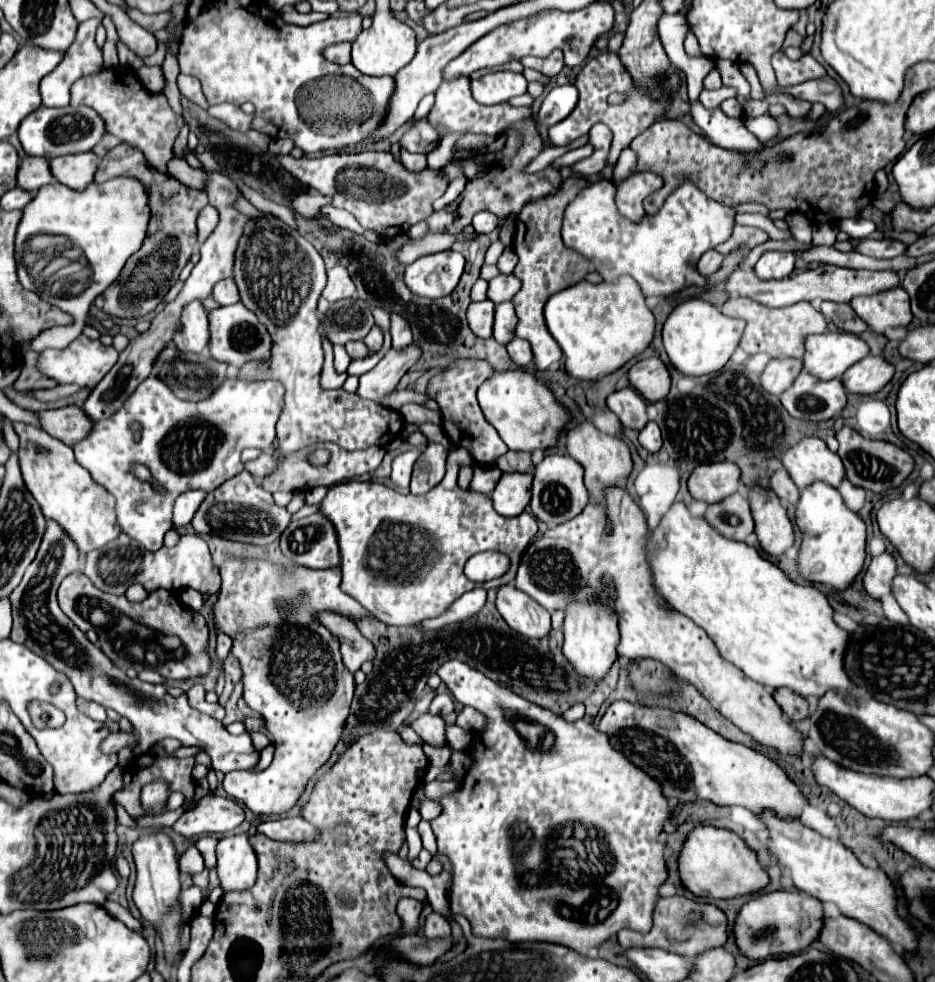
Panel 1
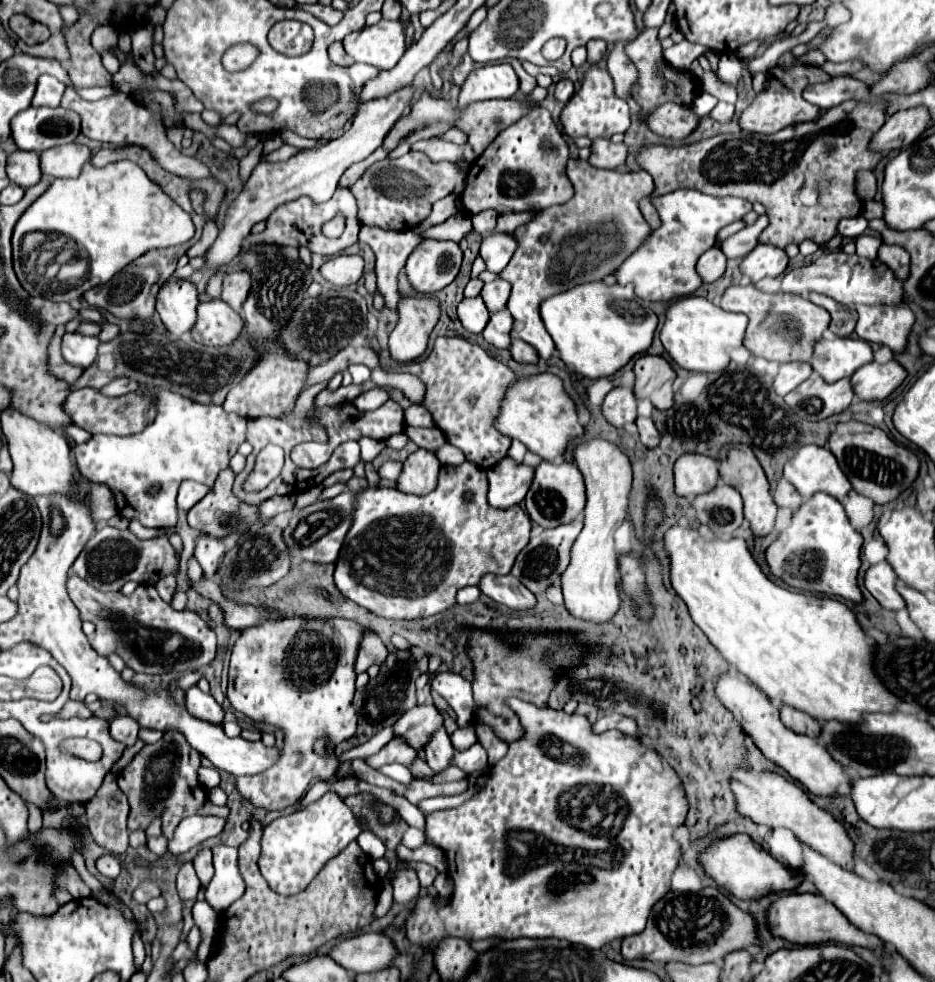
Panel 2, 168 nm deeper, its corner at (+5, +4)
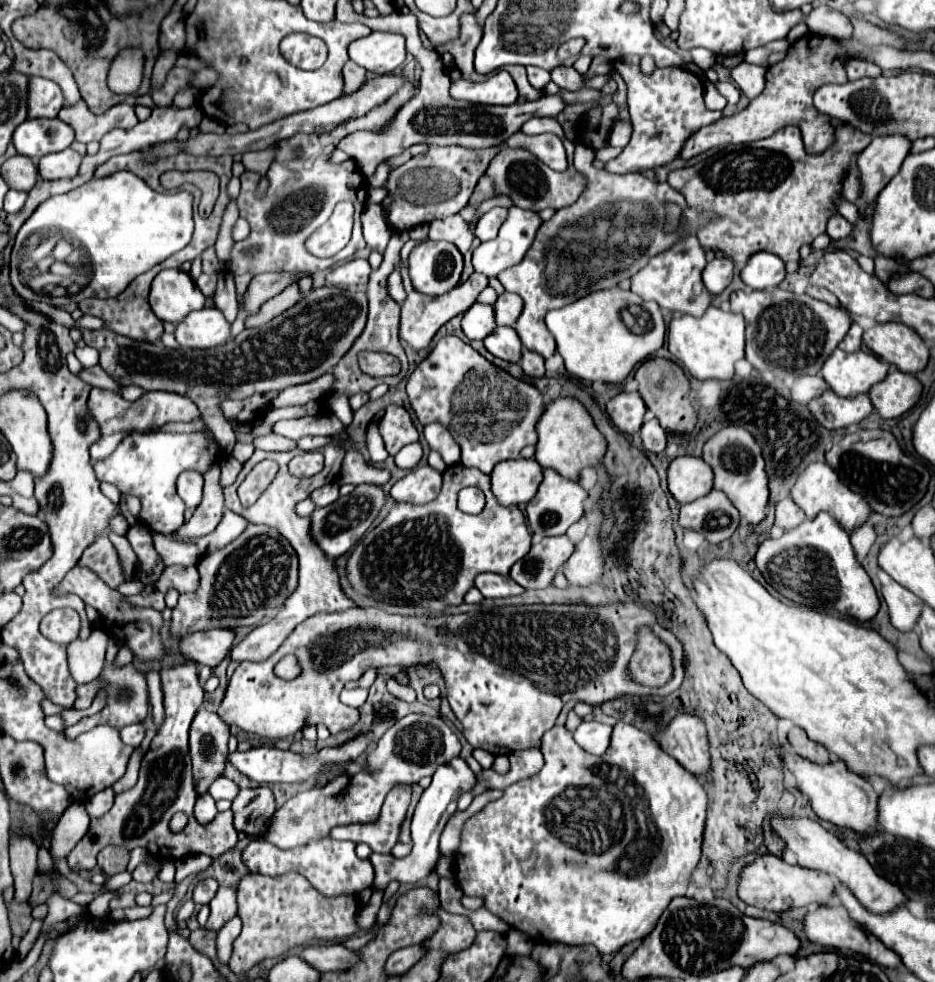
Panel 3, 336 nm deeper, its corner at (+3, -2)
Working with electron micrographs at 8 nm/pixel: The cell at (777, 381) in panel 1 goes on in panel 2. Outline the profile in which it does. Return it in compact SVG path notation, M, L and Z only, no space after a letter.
M789 362L789 364L781 364L777 376L773 378L773 390L779 396L785 396L787 392L791 392L793 388L797 388L803 380L807 380L811 376L811 366L805 362Z

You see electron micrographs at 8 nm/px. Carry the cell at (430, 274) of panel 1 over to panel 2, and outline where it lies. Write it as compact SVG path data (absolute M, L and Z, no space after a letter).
M425 240L411 252L405 264L409 284L423 294L437 292L455 280L461 258L463 254L459 244Z

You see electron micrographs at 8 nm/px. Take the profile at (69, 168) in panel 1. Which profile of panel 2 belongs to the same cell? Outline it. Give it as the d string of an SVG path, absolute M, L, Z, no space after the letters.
M67 144L49 148L41 154L41 170L43 176L49 178L77 178L81 168L89 162L91 150L81 144Z

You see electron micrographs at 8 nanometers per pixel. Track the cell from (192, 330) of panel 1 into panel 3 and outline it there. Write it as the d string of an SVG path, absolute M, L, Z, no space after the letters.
M161 270L151 286L149 294L151 310L159 320L165 322L181 322L191 310L205 306L205 296L197 288L195 280L179 270Z

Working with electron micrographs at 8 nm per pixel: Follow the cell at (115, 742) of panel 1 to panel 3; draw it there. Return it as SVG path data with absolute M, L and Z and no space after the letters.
M131 724L131 726L125 726L121 728L121 740L129 746L139 746L145 738L145 726L143 724Z

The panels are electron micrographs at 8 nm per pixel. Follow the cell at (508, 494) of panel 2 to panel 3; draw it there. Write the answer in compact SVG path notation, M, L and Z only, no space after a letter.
M535 458L505 460L491 472L493 494L503 506L527 504L543 480L543 468Z

